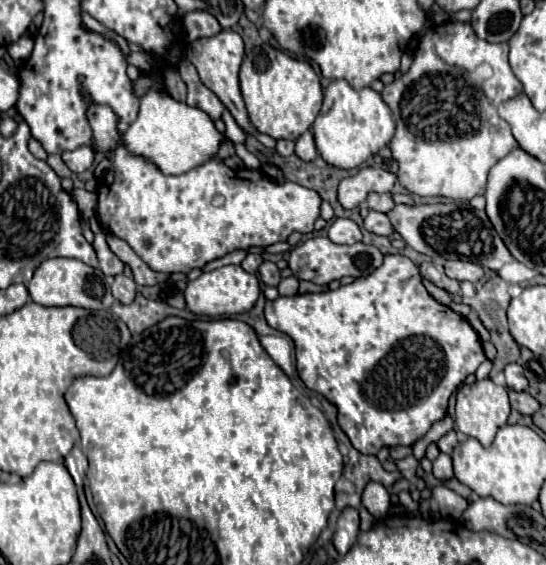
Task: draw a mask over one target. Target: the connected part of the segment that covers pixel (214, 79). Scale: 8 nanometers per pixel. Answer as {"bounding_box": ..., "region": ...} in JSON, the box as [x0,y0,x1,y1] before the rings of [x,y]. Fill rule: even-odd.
{"bounding_box":[189,30,277,148],"region":[[[223,30],[219,32],[217,36],[211,36],[211,38],[199,38],[195,42],[191,42],[191,48],[189,48],[189,60],[191,64],[197,68],[199,72],[199,78],[201,82],[223,102],[223,106],[231,112],[231,116],[235,118],[237,126],[257,138],[263,146],[267,148],[275,148],[277,140],[267,136],[267,134],[261,134],[257,128],[253,128],[253,124],[249,122],[249,114],[247,114],[247,108],[243,104],[243,98],[241,98],[241,90],[239,90],[239,68],[241,68],[241,62],[243,62],[243,40],[237,32],[233,30]]]}

